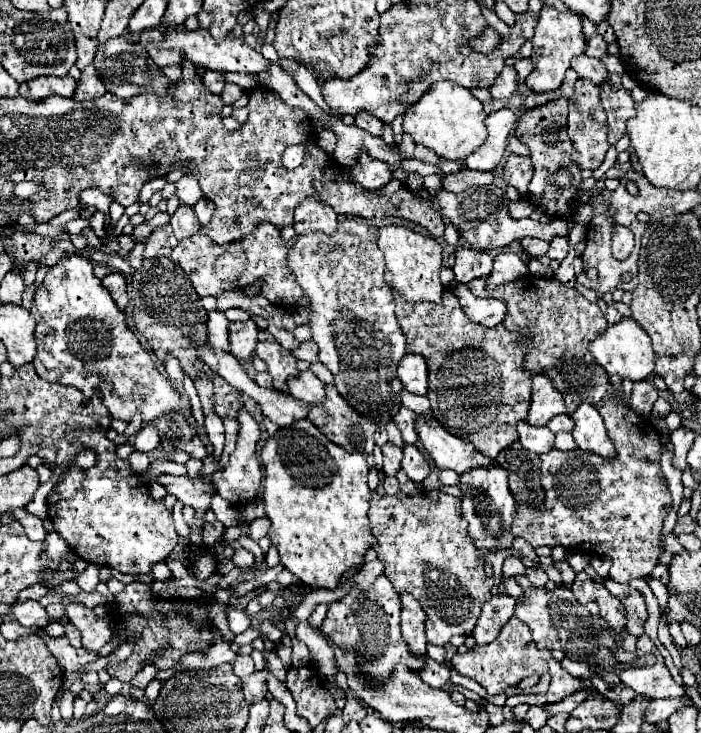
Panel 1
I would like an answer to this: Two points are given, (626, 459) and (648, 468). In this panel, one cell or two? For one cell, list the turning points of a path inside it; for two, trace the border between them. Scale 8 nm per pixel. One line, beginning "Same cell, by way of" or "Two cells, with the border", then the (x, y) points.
Same cell, by way of (637, 463)

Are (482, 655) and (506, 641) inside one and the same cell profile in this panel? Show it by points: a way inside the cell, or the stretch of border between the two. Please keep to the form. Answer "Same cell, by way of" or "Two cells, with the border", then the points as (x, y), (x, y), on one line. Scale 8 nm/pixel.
Same cell, by way of (502, 660)

